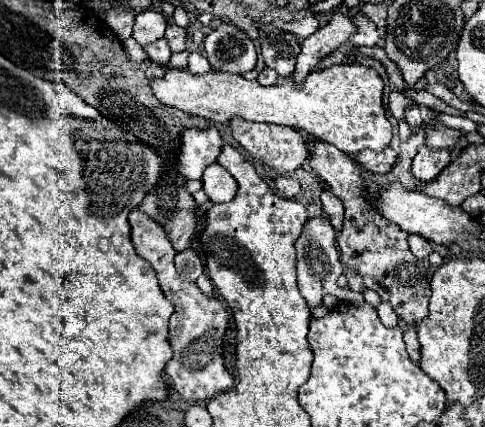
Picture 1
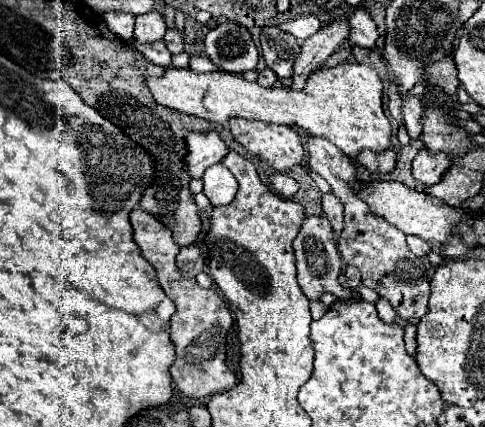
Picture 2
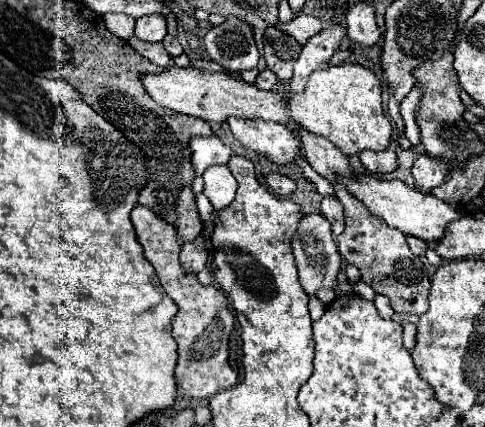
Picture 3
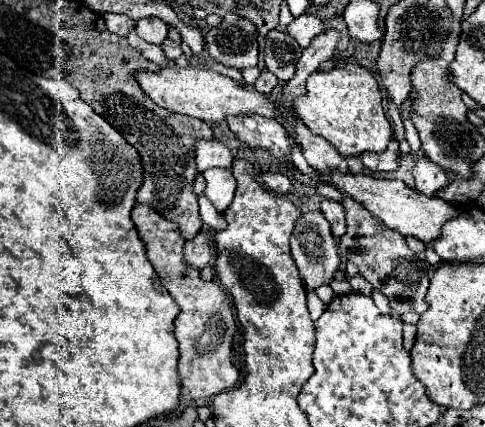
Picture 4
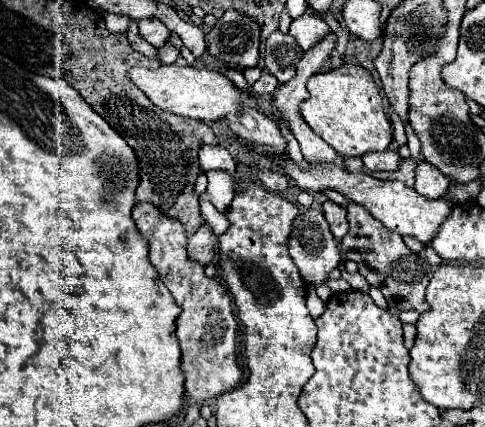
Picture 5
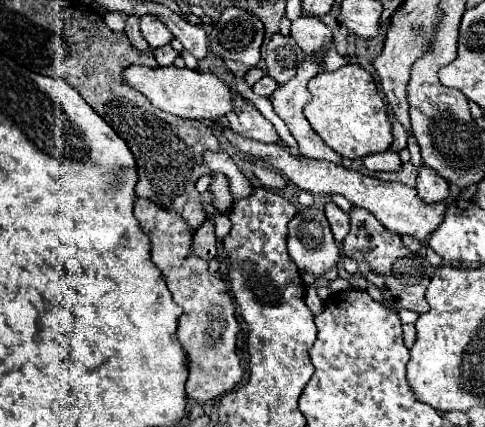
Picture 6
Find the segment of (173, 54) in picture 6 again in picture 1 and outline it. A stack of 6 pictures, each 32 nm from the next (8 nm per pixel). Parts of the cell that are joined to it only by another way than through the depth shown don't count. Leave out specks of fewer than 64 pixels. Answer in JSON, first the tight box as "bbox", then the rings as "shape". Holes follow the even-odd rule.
{"bbox":[166,24,188,52],"shape":[[[168,24],[166,28],[166,38],[170,40],[170,48],[172,52],[184,52],[186,50],[186,38],[188,38],[188,30],[176,24]]]}

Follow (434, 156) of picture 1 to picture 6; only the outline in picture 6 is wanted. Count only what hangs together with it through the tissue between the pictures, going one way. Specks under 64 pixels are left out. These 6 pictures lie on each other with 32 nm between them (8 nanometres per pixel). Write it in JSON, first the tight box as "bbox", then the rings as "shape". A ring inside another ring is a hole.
{"bbox":[416,164,450,202],"shape":[[[422,164],[418,168],[416,192],[426,202],[440,202],[450,194],[450,184],[434,168],[428,168]]]}

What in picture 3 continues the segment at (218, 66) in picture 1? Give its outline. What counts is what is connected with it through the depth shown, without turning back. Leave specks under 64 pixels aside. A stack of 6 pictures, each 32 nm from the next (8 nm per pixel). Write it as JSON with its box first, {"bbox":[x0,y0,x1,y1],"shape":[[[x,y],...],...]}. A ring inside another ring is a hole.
{"bbox":[204,16,258,72],"shape":[[[230,16],[224,24],[214,26],[204,36],[206,52],[228,72],[244,72],[256,68],[258,48],[252,36],[254,34],[248,24]]]}

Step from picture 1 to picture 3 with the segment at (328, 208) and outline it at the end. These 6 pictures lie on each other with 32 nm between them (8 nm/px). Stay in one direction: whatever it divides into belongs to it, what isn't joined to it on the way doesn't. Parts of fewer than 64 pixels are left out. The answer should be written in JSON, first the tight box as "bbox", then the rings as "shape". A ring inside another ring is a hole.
{"bbox":[322,196,344,236],"shape":[[[324,196],[322,214],[330,220],[334,236],[342,234],[342,230],[344,230],[344,208],[336,196]]]}

